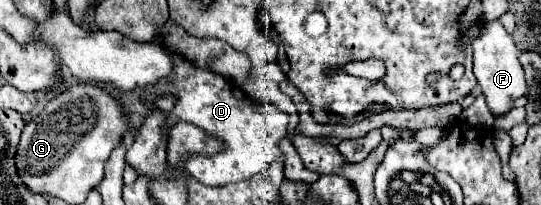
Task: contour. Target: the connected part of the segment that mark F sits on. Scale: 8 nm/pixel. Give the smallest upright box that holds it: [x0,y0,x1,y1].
[471,20,525,116]

